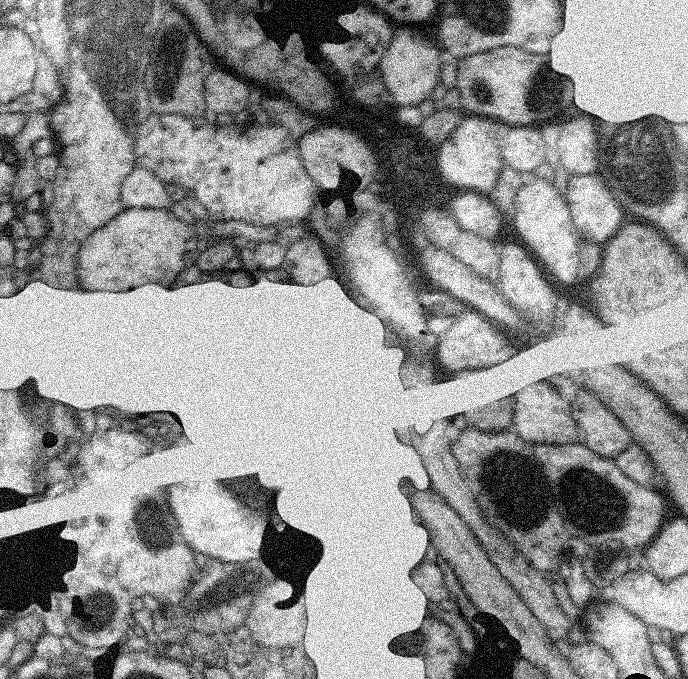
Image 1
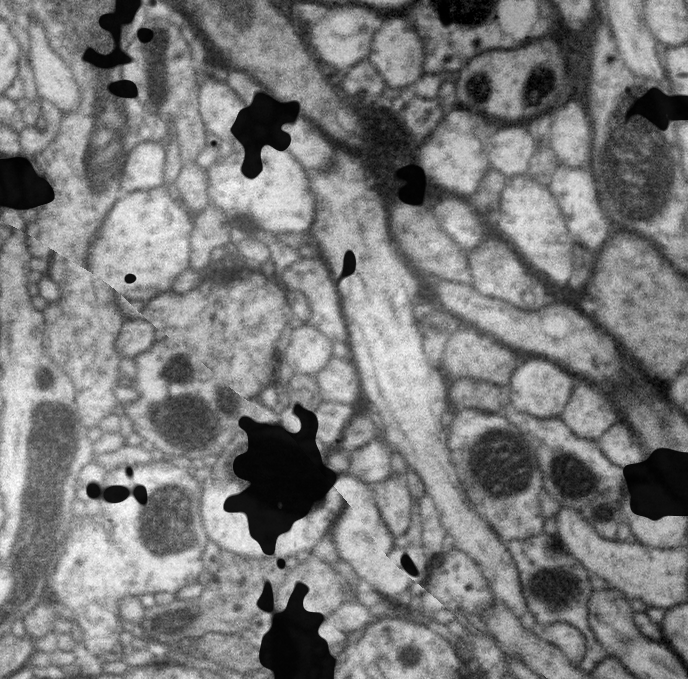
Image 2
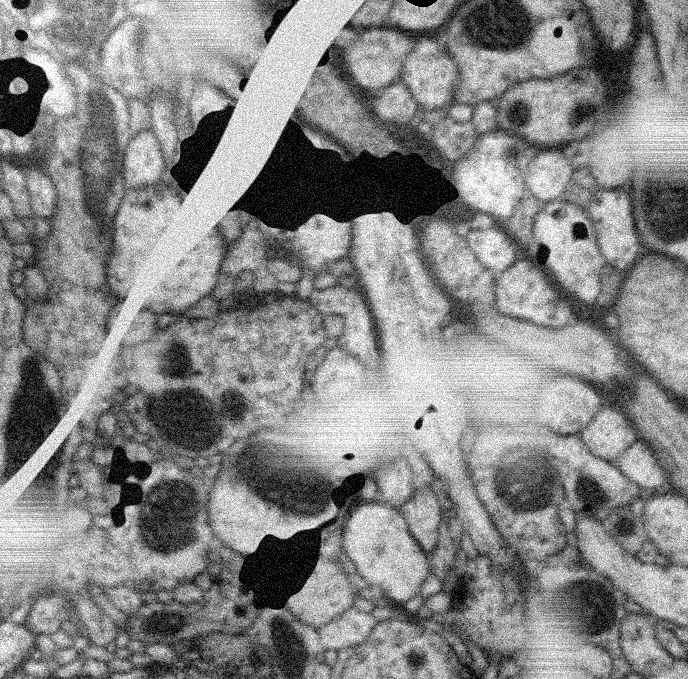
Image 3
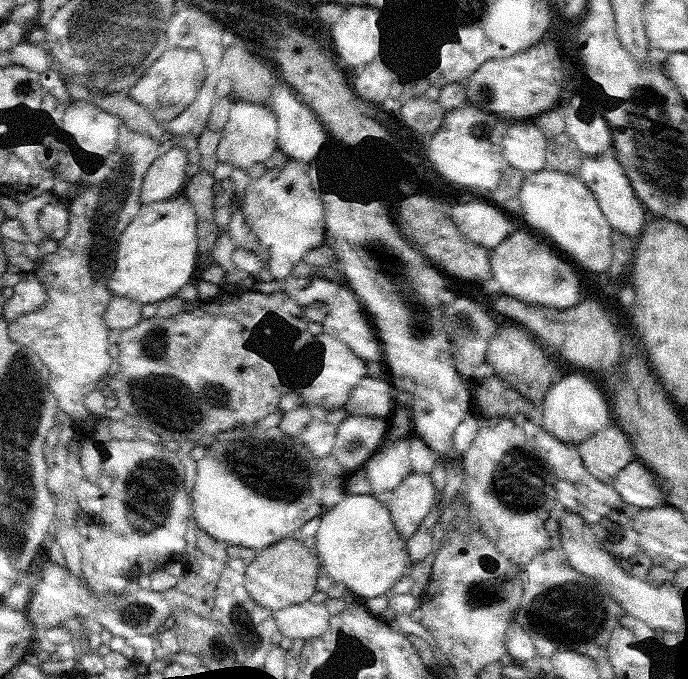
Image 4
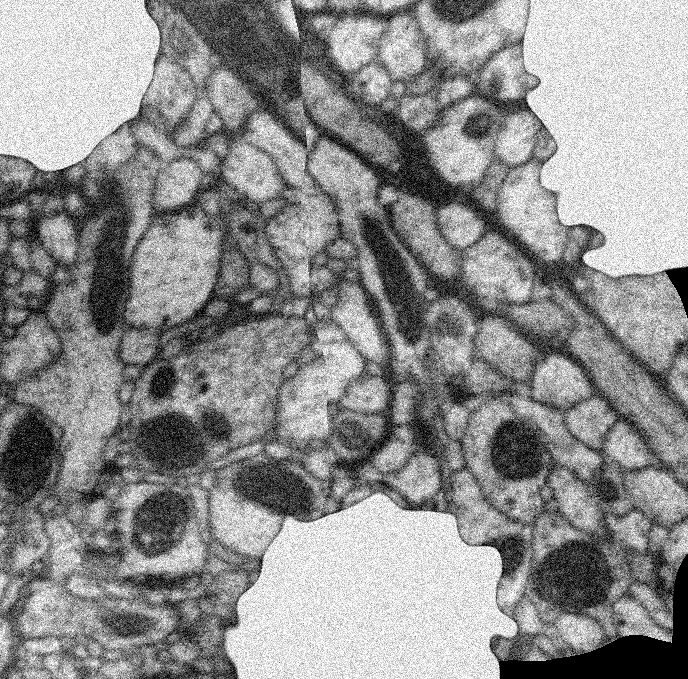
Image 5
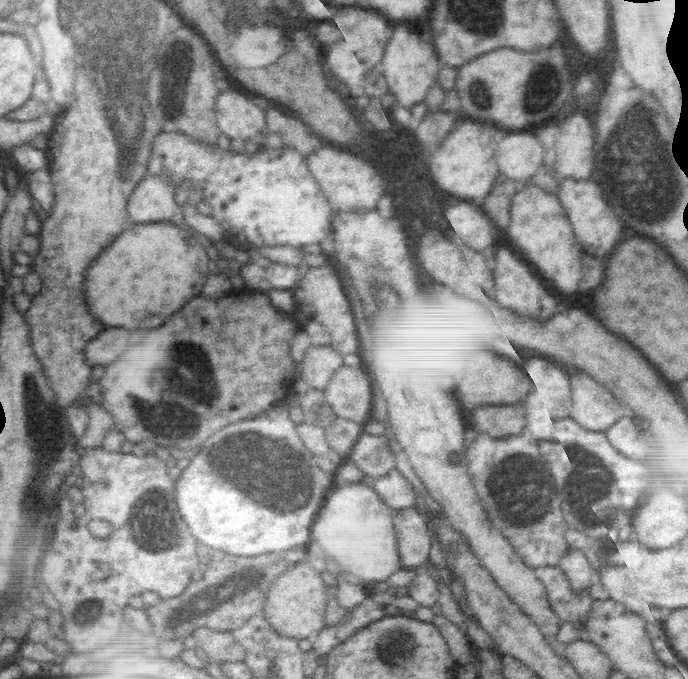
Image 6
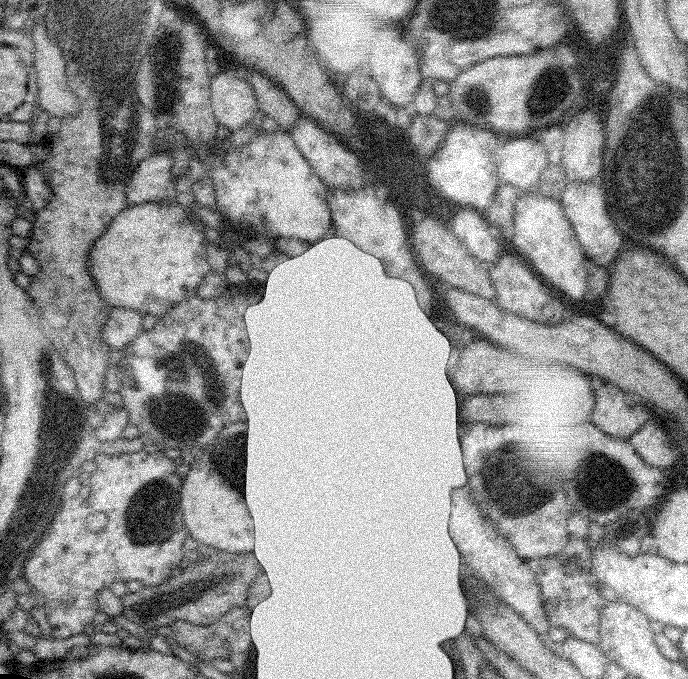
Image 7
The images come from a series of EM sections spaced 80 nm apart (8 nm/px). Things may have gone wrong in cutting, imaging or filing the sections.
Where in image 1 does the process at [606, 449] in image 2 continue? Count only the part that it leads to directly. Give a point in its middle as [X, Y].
[635, 463]

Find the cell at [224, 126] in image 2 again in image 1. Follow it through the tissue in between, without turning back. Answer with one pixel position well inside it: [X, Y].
[225, 92]

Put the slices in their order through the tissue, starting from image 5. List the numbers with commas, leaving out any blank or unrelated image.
5, 4, 3, 2, 7, 6, 1

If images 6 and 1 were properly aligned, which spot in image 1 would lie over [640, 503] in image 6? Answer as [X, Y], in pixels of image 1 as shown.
[652, 531]

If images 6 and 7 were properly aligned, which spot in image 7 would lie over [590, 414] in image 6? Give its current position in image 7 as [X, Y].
[613, 416]

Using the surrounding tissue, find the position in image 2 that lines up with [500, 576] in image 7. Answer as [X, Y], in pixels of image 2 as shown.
[485, 557]

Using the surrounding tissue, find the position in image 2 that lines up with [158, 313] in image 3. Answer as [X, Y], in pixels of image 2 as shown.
[137, 296]

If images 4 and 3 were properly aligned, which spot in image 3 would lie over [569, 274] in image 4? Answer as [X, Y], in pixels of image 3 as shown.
[559, 299]

